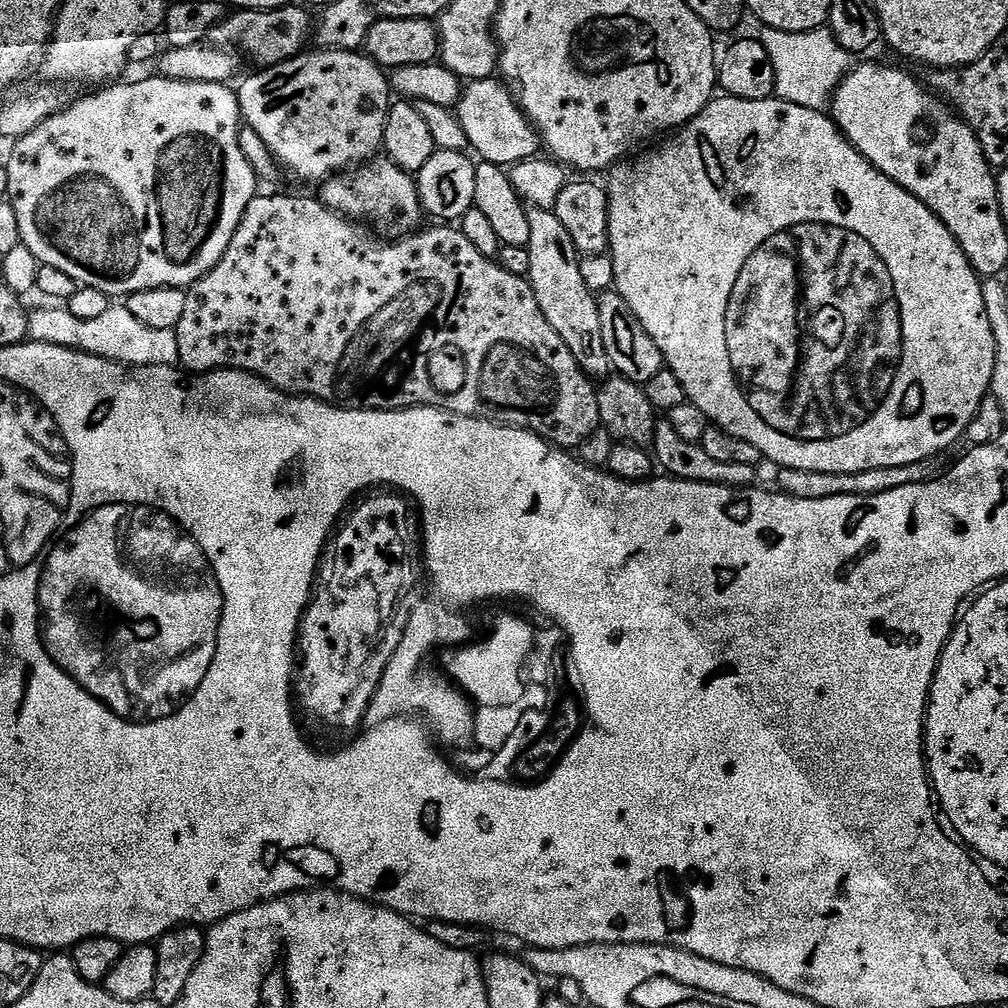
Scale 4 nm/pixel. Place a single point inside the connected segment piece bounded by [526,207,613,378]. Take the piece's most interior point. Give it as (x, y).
(555, 276)

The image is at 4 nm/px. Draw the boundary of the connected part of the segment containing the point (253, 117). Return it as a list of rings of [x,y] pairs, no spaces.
[[[305,50],[298,56],[292,56],[288,60],[282,61],[280,64],[275,64],[273,68],[262,68],[253,71],[253,76],[250,77],[241,88],[238,88],[238,95],[240,98],[240,114],[243,123],[247,125],[247,127],[253,128],[258,134],[258,138],[262,138],[262,142],[266,142],[266,146],[271,150],[273,158],[283,165],[283,167],[285,164],[285,166],[300,180],[316,180],[315,182],[323,182],[327,180],[329,176],[343,173],[353,166],[359,166],[373,159],[373,157],[381,151],[384,142],[384,127],[388,121],[388,109],[390,107],[390,99],[388,100],[388,94],[390,95],[390,80],[386,75],[385,69],[381,68],[379,64],[375,64],[369,56],[361,54],[359,51],[312,51],[313,50]]]

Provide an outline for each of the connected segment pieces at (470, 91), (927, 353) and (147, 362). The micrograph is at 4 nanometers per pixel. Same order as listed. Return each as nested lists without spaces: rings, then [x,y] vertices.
[[[503,79],[471,81],[461,91],[460,103],[454,111],[462,130],[466,130],[468,148],[477,157],[480,155],[479,159],[483,163],[511,166],[523,160],[531,160],[539,153],[536,151],[541,151],[542,141],[539,132],[533,128],[513,89]]]
[[[727,94],[717,95],[704,107],[697,116],[684,125],[661,148],[648,152],[645,156],[637,155],[636,161],[625,159],[615,165],[607,173],[608,184],[608,252],[614,262],[614,288],[620,297],[630,306],[630,310],[642,322],[642,330],[654,338],[654,346],[662,354],[665,365],[682,382],[682,390],[688,395],[687,403],[698,406],[702,414],[715,427],[726,430],[726,434],[734,434],[734,438],[743,438],[744,441],[758,446],[761,457],[765,461],[776,464],[777,469],[810,470],[814,474],[858,474],[862,470],[878,470],[890,466],[910,466],[920,464],[924,460],[936,458],[939,452],[947,450],[951,444],[960,440],[960,435],[972,424],[972,419],[980,412],[980,407],[990,396],[992,379],[994,378],[994,334],[990,330],[990,318],[986,318],[986,306],[982,298],[984,285],[981,277],[970,266],[968,256],[960,249],[960,244],[950,234],[950,230],[939,220],[932,211],[924,205],[914,194],[910,194],[898,182],[886,178],[879,170],[861,154],[849,140],[844,137],[839,126],[827,111],[810,110],[806,106],[794,106],[794,102],[786,102],[779,98],[767,100],[747,100]]]
[[[48,306],[29,311],[28,336],[37,344],[53,344],[63,348],[73,348],[75,352],[85,352],[103,360],[112,360],[134,368],[150,366],[179,365],[178,338],[173,330],[153,330],[130,314],[127,306],[110,306],[106,314],[99,318],[74,318],[64,306]]]

